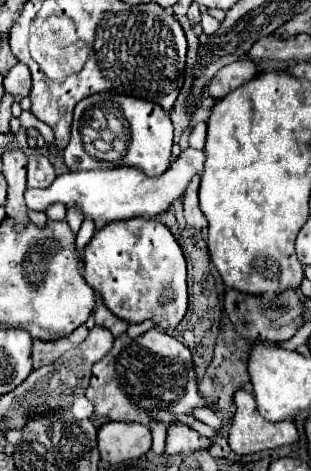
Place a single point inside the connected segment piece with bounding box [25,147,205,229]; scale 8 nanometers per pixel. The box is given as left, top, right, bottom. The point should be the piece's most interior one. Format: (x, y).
(105, 195)

